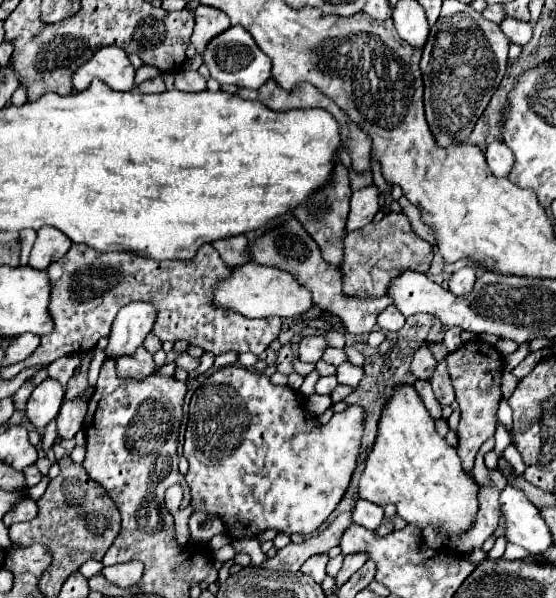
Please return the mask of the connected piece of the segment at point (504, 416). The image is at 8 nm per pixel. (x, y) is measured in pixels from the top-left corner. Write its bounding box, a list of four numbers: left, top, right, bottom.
[497,399,515,445]

